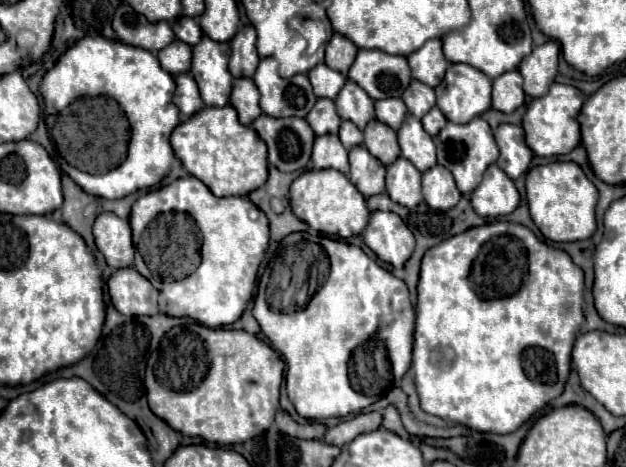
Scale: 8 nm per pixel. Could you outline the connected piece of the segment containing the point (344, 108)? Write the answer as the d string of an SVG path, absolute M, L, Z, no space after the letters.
M347 80L345 88L339 92L335 106L339 110L339 116L343 120L353 122L359 130L363 130L367 126L367 122L371 122L375 118L375 114L373 114L375 102L367 96L365 90L355 86L355 82L351 82L351 80Z

